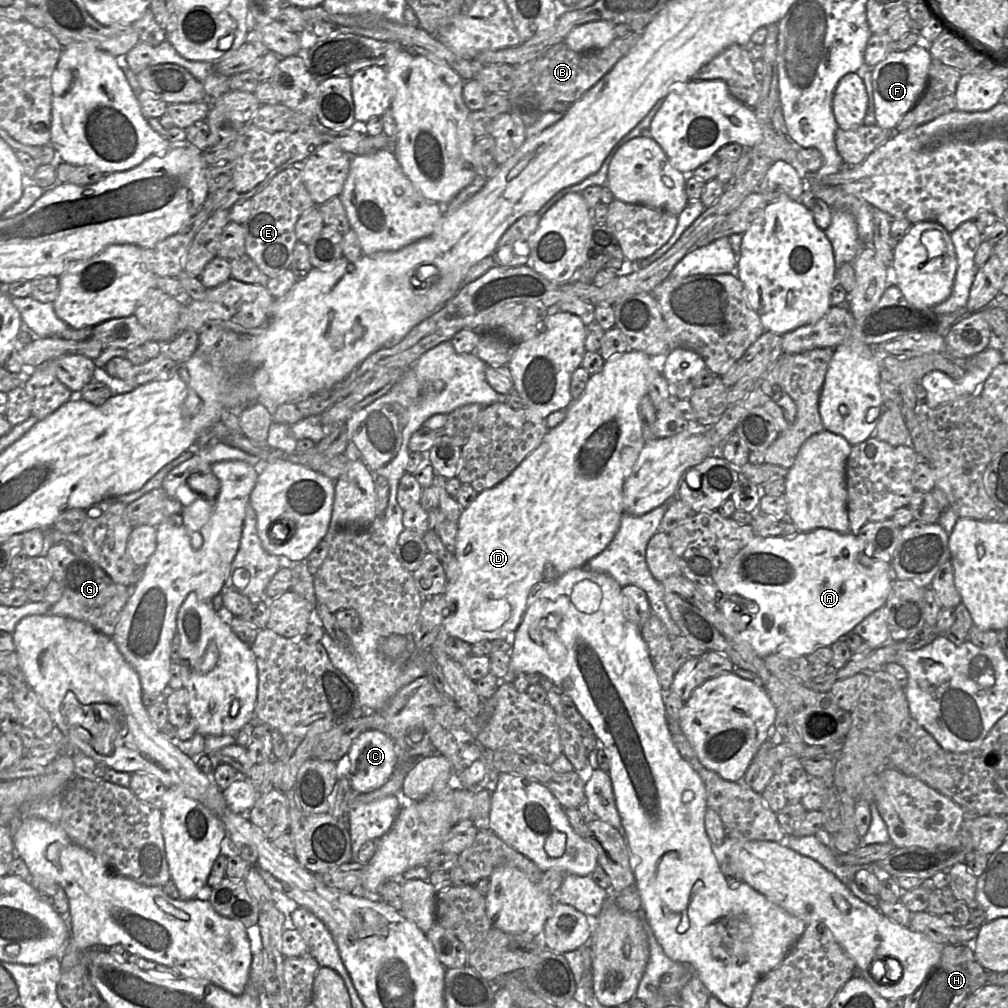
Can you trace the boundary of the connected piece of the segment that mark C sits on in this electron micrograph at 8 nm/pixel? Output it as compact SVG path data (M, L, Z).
M368 729L352 743L349 758L348 780L356 793L370 793L382 787L399 764L394 739L380 730Z

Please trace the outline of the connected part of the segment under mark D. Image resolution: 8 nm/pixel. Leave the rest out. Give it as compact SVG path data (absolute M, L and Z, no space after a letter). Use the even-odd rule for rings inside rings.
M634 350L617 354L605 361L602 370L590 376L582 396L577 400L573 400L567 408L567 415L564 421L558 426L549 429L541 444L507 478L495 487L479 492L475 500L466 509L463 509L458 521L455 553L459 565L459 576L455 581L447 581L444 592L448 602L456 605L456 610L445 617L442 623L442 629L447 635L459 638L470 645L482 641L509 639L522 620L527 609L529 592L535 584L543 582L550 586L567 571L583 567L588 560L602 552L611 542L622 517L624 482L631 473L639 453L646 443L643 437L638 408L641 399L647 395L647 373L652 367L655 367L654 359L643 352Z

